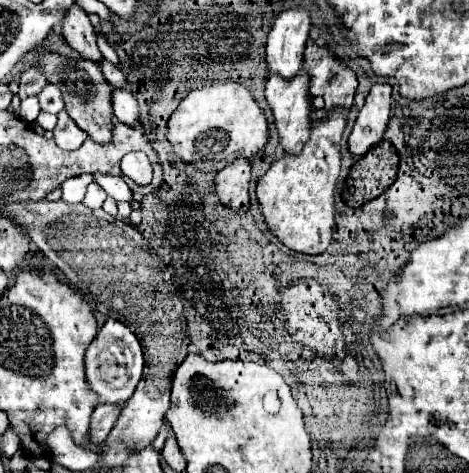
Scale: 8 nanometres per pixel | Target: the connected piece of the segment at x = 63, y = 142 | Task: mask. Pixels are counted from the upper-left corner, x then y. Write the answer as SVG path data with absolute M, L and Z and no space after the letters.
M62 110L58 114L58 124L54 128L54 140L60 148L64 150L76 150L82 146L82 142L88 138L88 134L84 134L84 130L80 130L76 126L76 122L72 122L72 118L68 116L66 110Z

